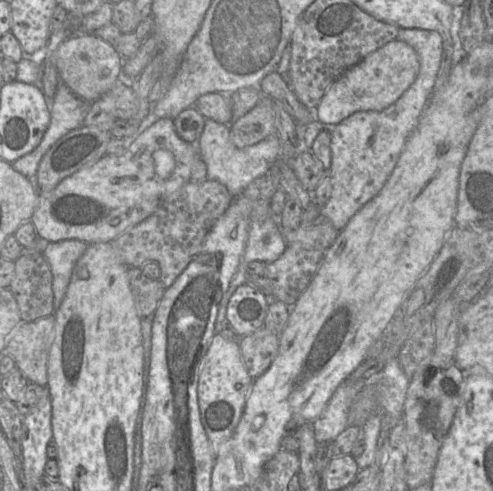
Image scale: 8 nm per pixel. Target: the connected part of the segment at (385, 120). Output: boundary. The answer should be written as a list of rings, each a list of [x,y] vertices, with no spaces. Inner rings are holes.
[[[400,28],[397,39],[409,44],[418,54],[420,69],[415,81],[386,109],[356,112],[329,129],[331,166],[328,176],[332,191],[330,198],[321,208],[321,215],[331,221],[339,232],[381,191],[392,174],[407,139],[416,128],[433,91],[443,52],[441,35],[434,30]]]

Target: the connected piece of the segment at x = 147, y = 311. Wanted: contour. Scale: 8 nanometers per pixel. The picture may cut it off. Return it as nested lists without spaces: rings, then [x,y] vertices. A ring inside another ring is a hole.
[[[129,268],[128,276],[135,306],[140,318],[152,318],[164,294],[165,287],[160,280],[146,277],[141,268]]]

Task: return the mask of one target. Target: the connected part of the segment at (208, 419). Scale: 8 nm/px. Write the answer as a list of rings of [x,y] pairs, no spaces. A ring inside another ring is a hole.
[[[216,333],[204,356],[199,375],[197,395],[200,418],[214,453],[218,454],[222,444],[234,434],[242,417],[254,379],[248,373],[238,341]]]

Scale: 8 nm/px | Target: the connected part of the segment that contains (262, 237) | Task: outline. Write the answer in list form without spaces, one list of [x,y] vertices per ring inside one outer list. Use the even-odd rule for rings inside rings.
[[[274,220],[252,221],[241,263],[234,274],[227,294],[233,294],[247,277],[248,264],[253,261],[270,263],[277,260],[285,251],[287,243],[278,222]]]

